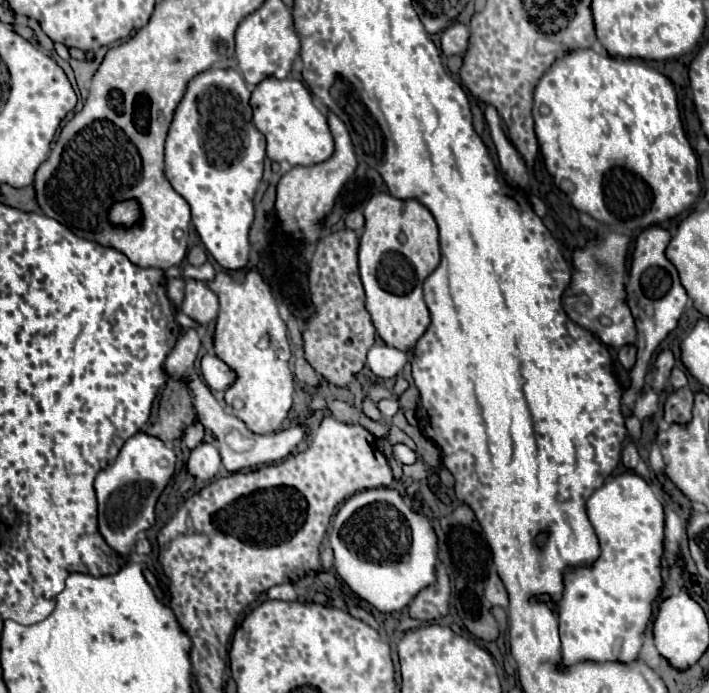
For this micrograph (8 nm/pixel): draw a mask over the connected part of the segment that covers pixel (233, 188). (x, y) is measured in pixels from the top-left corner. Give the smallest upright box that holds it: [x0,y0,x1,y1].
[166,69,266,271]

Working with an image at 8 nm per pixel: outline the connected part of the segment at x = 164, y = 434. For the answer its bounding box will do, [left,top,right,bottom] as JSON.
[150,377,198,441]

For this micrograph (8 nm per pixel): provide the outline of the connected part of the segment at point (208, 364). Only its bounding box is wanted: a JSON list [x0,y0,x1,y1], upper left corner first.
[200,353,236,393]

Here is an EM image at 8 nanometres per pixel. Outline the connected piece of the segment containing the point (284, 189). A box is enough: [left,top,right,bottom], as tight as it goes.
[276,115,356,243]

